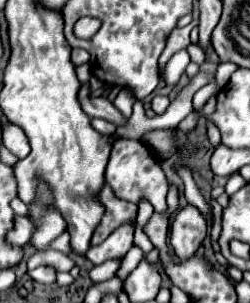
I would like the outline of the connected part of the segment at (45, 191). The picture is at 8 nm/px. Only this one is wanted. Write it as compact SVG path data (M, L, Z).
M39 181L37 199L33 203L29 203L27 219L31 223L35 223L35 231L29 239L29 245L33 245L37 249L37 253L49 251L51 241L57 239L67 229L57 205L55 205L51 187L45 181Z

